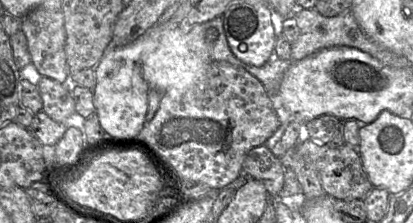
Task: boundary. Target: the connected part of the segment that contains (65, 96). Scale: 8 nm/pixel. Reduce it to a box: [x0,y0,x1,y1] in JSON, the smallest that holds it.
[37,77,76,124]

